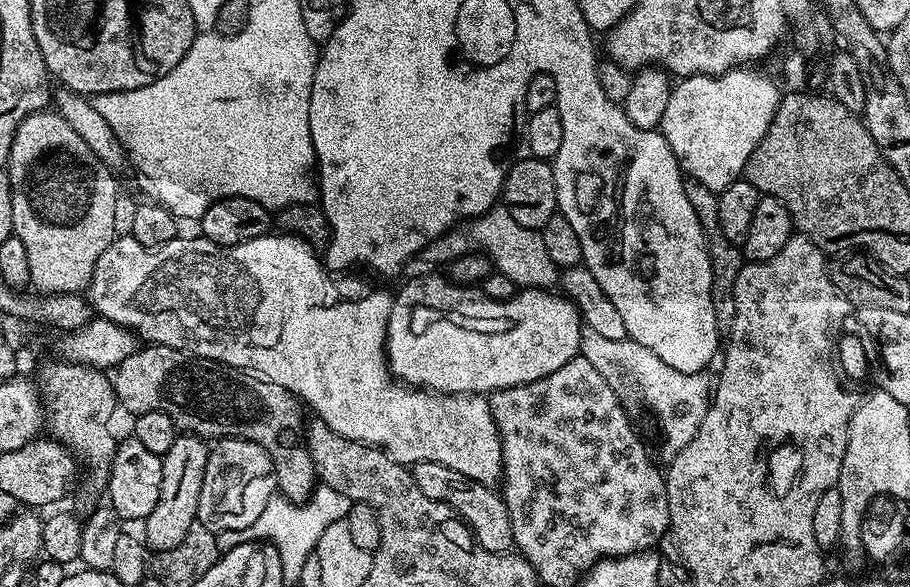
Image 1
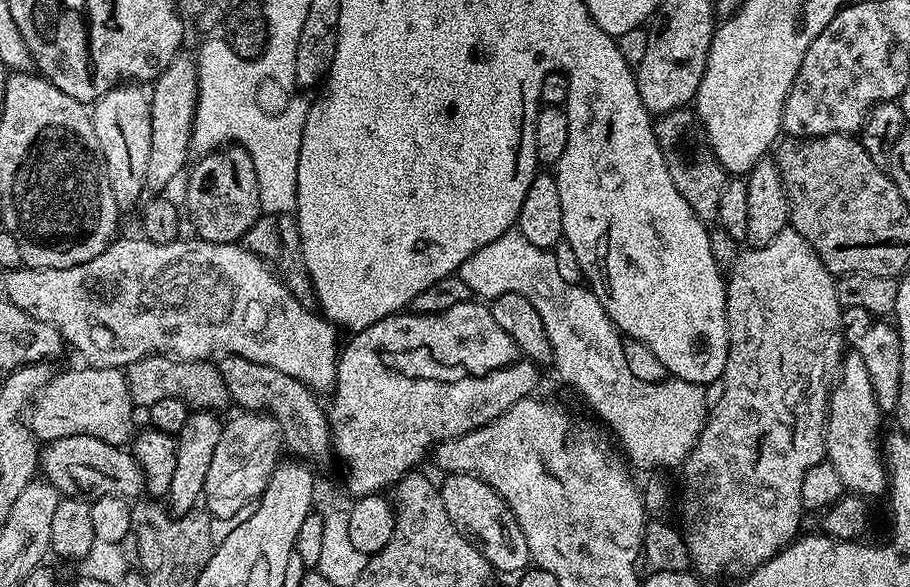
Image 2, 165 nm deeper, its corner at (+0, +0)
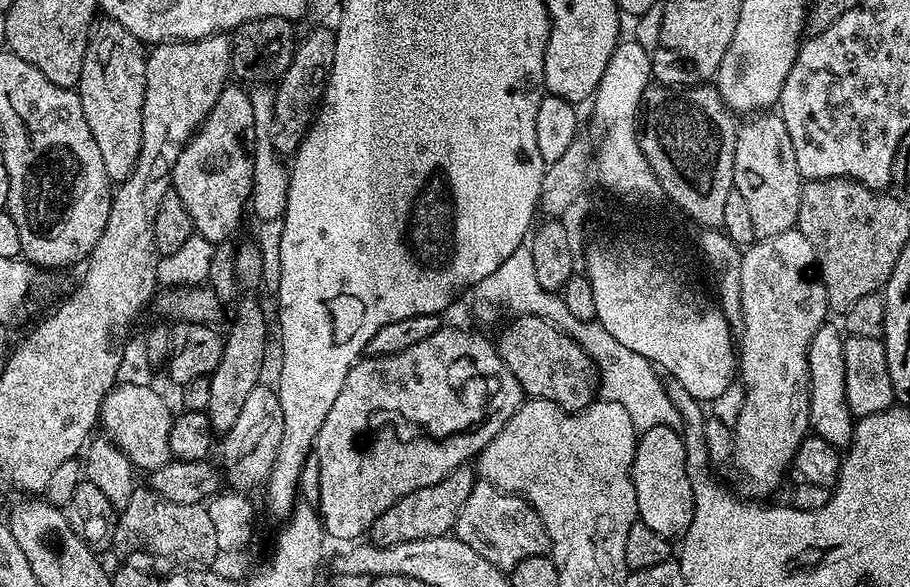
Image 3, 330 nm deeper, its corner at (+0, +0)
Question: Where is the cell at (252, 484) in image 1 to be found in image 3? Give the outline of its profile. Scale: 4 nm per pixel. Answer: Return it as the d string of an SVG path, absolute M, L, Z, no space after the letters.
M267 384L255 387L246 398L238 419L228 432L223 433L224 464L222 463L222 476L228 480L233 489L249 490L259 489L267 481L270 466L274 466L274 454L278 454L278 446L282 442L284 433L284 415L282 402L275 389Z

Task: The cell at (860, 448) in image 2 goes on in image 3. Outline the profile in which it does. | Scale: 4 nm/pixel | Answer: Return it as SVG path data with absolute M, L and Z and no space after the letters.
M825 322L810 338L808 347L808 373L810 374L810 406L808 407L808 423L815 435L826 438L835 448L844 450L851 445L854 417L846 402L846 364L844 358L845 333Z

